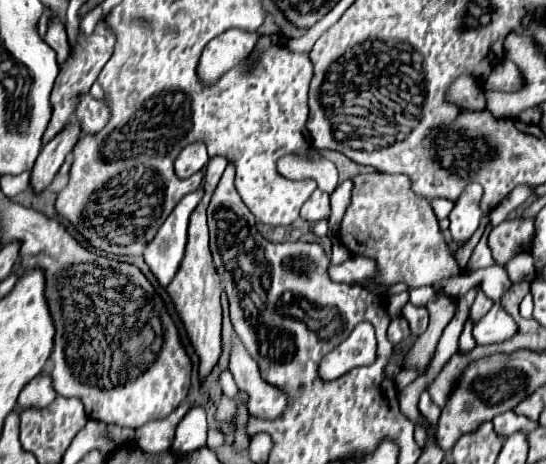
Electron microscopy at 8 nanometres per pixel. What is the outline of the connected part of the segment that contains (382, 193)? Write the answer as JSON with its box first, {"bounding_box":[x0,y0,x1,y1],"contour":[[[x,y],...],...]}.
{"bounding_box":[341,174,461,286],"contour":[[[361,174],[353,178],[353,200],[343,216],[341,222],[341,242],[347,246],[351,254],[363,254],[371,256],[379,264],[379,282],[389,286],[397,282],[405,282],[407,286],[431,286],[435,282],[441,282],[445,278],[457,276],[461,268],[451,258],[451,252],[445,244],[443,232],[439,227],[439,221],[429,200],[415,196],[409,188],[409,178],[403,174]]]}

